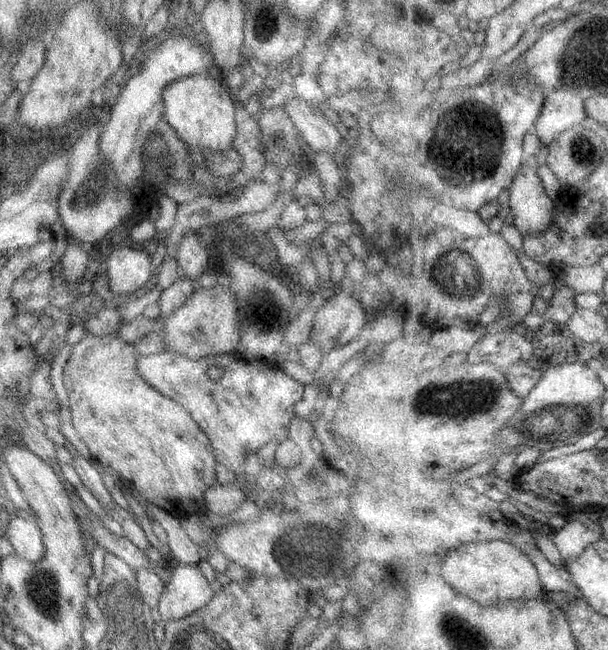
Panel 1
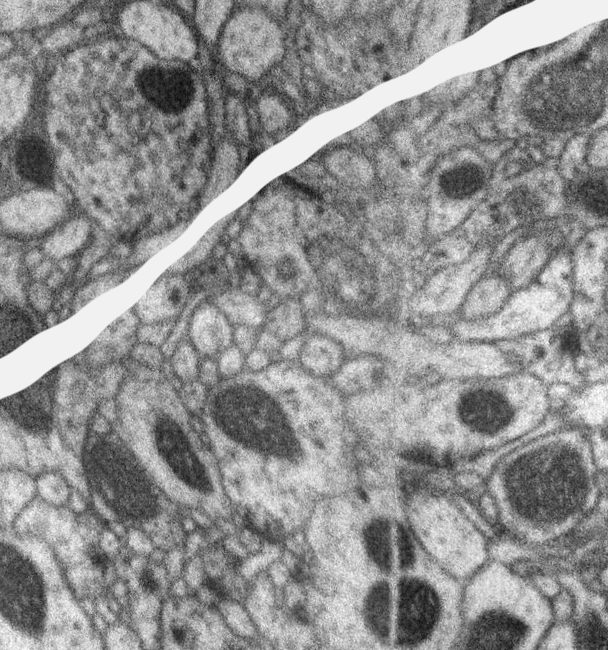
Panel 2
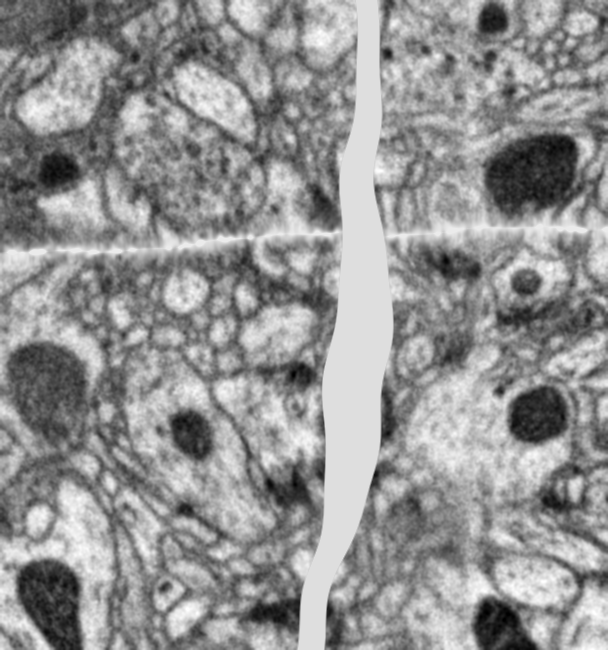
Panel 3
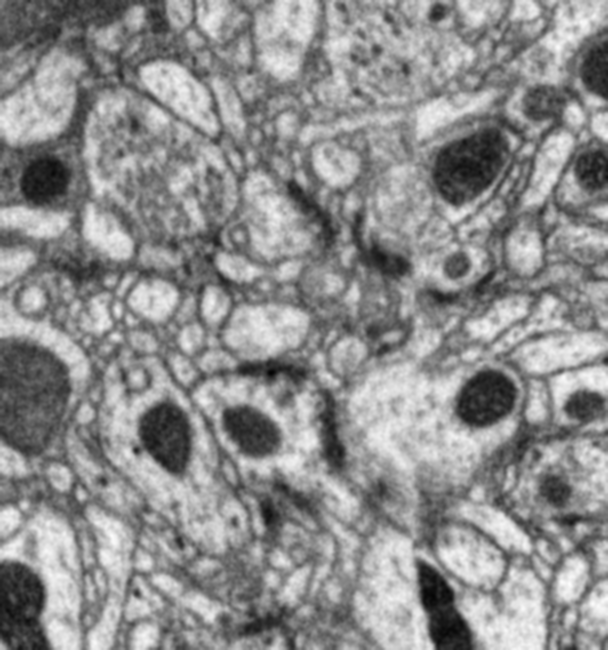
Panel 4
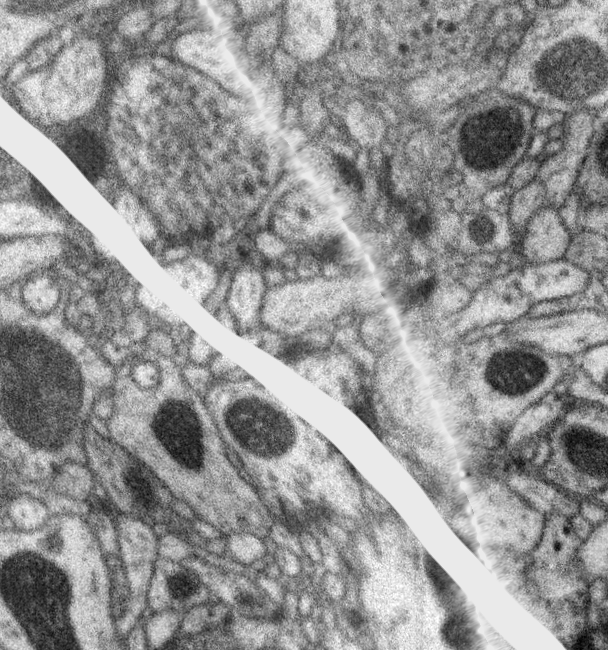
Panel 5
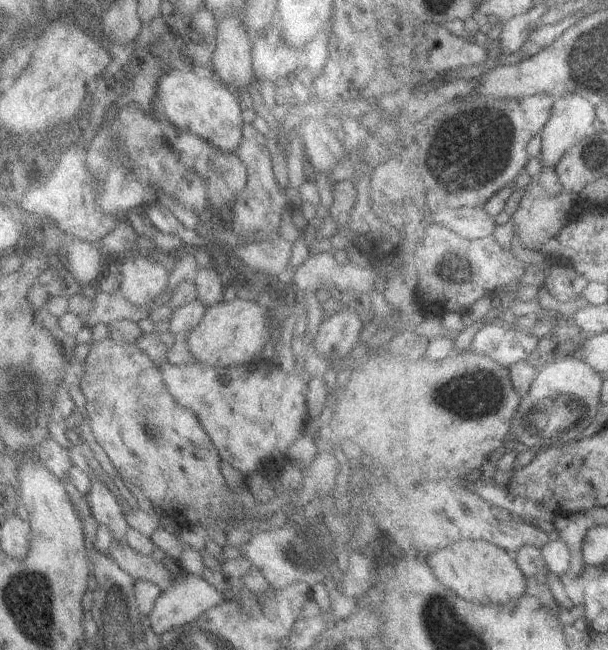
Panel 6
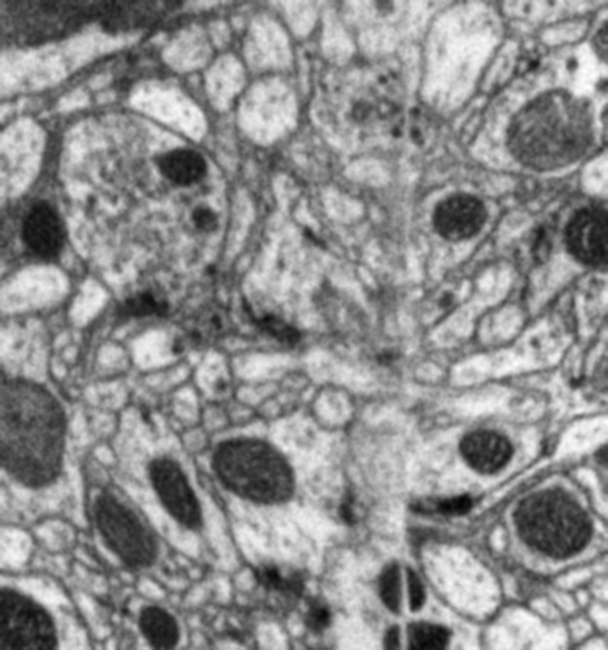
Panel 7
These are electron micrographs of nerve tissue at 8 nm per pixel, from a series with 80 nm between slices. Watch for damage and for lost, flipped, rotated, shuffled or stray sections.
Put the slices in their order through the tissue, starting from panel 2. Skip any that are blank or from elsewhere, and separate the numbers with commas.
2, 7, 5, 4, 3, 6, 1

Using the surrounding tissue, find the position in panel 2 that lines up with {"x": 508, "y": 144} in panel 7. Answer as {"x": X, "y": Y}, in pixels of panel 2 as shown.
{"x": 517, "y": 110}

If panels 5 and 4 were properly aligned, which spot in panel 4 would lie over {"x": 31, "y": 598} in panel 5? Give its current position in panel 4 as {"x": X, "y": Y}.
{"x": 7, "y": 605}

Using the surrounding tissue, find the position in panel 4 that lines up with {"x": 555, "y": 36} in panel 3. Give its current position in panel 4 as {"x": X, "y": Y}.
{"x": 496, "y": 21}

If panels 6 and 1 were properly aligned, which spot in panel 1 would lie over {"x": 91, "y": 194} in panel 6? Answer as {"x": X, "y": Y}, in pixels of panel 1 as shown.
{"x": 89, "y": 196}

